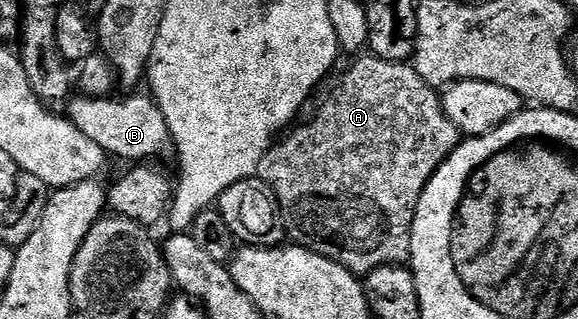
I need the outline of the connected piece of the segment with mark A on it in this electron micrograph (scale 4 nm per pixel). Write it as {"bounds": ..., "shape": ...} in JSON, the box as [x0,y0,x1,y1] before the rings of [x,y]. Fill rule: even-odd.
{"bounds":[259,54,463,278],"shape":[[[372,54],[362,55],[353,61],[355,62],[346,70],[341,85],[330,94],[329,101],[318,110],[313,124],[305,124],[302,128],[294,127],[288,135],[281,138],[286,138],[286,140],[278,139],[273,147],[267,150],[267,154],[261,160],[259,176],[267,186],[271,186],[273,197],[277,200],[277,207],[281,214],[281,222],[285,225],[288,239],[294,245],[310,248],[312,252],[323,258],[331,258],[331,262],[339,262],[339,266],[343,266],[354,276],[364,278],[368,272],[379,266],[404,265],[408,261],[411,250],[411,230],[413,229],[415,210],[419,206],[419,198],[423,194],[427,182],[437,173],[441,163],[457,149],[457,145],[461,143],[463,137],[461,131],[445,117],[440,95],[430,84],[425,84],[423,78],[419,78],[412,63],[387,62]]]}

